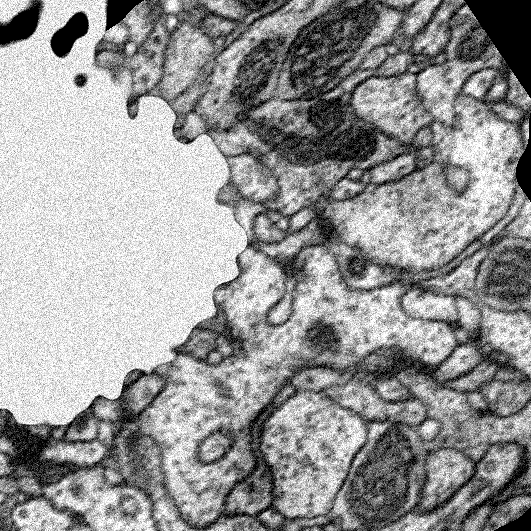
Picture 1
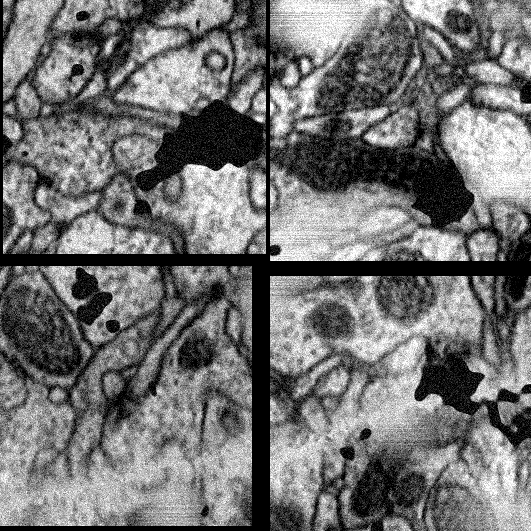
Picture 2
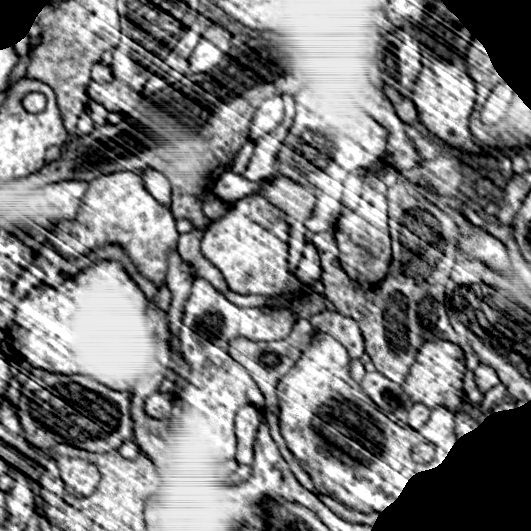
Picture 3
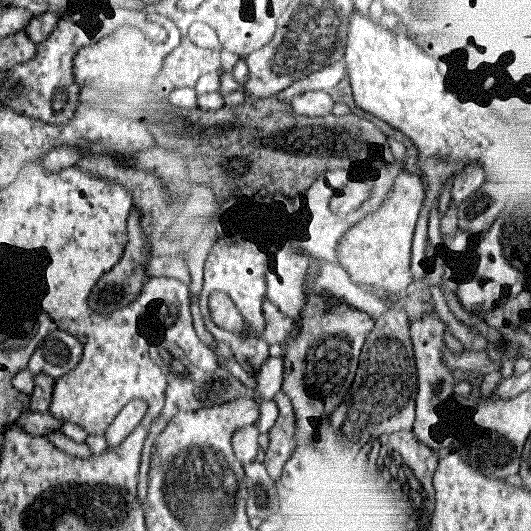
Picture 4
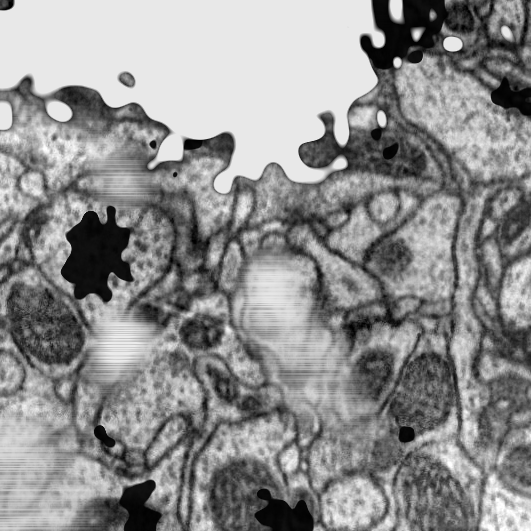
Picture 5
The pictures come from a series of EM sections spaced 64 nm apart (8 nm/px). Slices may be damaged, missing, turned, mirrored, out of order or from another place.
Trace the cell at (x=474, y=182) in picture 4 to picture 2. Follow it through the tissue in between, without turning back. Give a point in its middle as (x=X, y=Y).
(x=512, y=223)

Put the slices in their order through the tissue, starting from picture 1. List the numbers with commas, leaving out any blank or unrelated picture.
1, 2, 3, 5, 4

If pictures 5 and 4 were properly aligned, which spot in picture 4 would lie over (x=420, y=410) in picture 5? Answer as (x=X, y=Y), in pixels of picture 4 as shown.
(x=376, y=397)

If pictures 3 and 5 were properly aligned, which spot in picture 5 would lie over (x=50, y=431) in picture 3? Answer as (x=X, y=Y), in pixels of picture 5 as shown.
(x=11, y=319)

